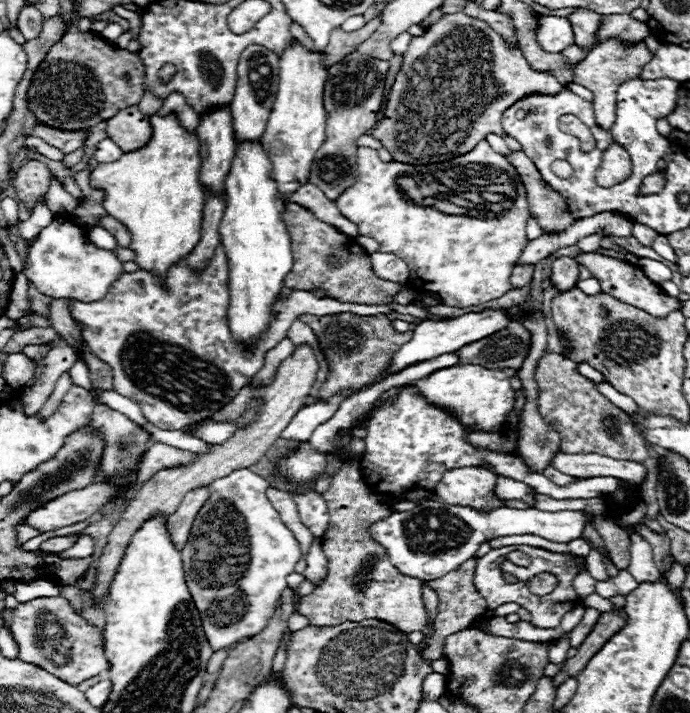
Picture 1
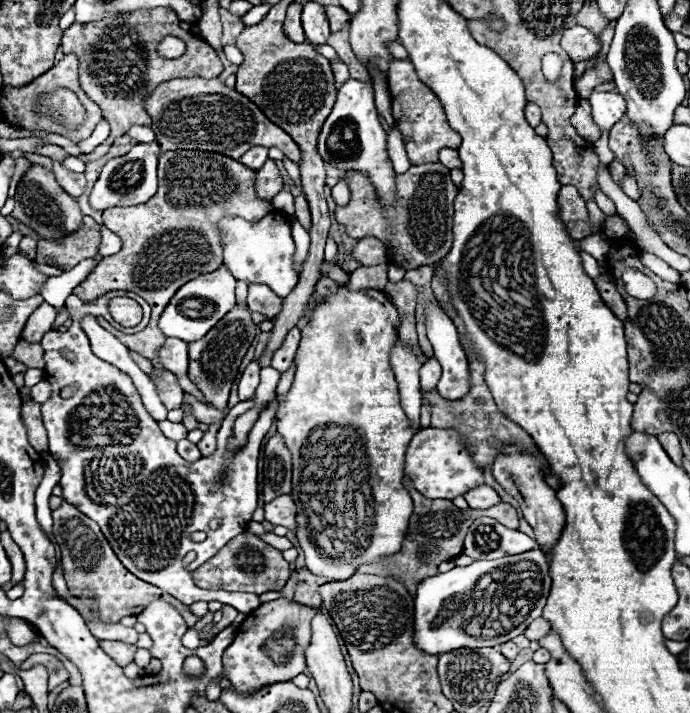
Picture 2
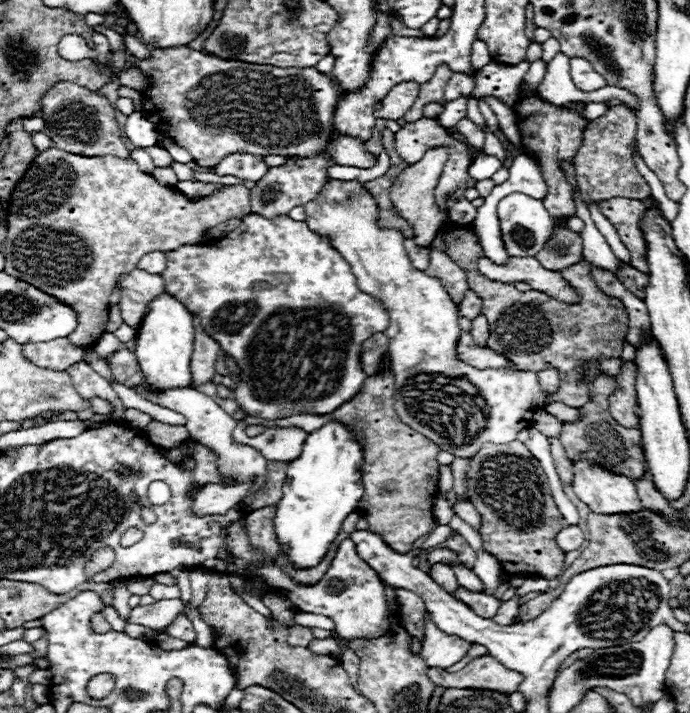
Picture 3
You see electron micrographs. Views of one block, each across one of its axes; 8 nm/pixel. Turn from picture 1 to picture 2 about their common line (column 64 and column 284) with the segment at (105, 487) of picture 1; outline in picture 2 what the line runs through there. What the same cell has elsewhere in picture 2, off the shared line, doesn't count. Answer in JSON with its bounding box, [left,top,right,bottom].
[264,494,296,530]

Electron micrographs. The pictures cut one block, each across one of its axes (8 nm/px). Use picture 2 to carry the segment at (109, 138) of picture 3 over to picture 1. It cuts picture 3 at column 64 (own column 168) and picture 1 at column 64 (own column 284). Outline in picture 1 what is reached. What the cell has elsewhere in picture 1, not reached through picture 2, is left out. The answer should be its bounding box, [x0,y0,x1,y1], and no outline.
[34,124,84,154]

